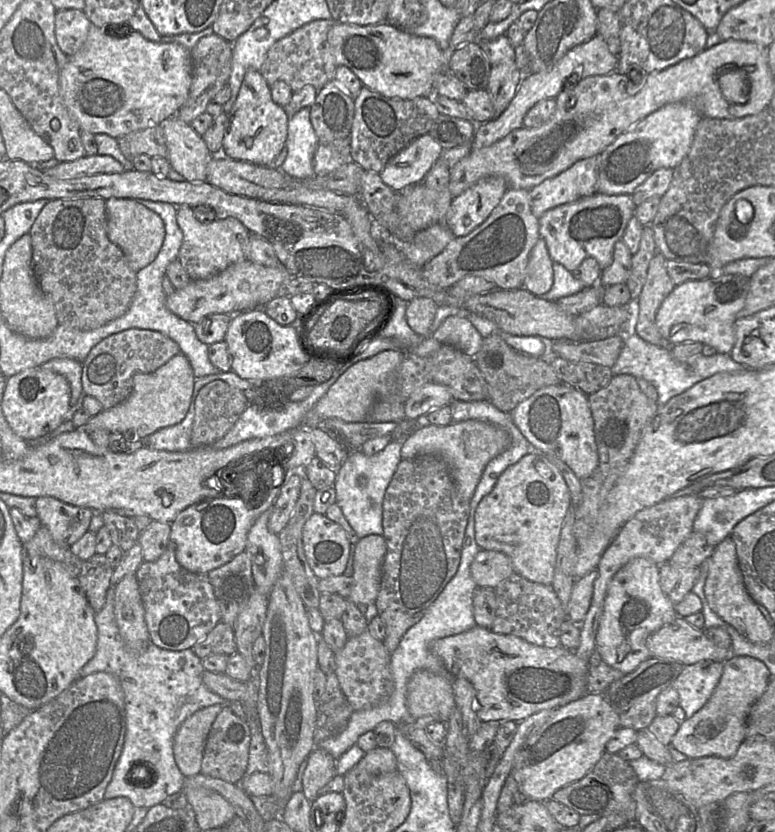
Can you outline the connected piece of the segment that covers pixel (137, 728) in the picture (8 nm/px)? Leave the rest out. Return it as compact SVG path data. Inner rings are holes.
M114 588L107 591L103 608L94 614L97 645L93 658L81 669L80 677L96 672L114 675L123 690L126 704L126 734L121 755L104 799L125 797L135 808L161 804L170 795L183 789L184 776L173 752L174 736L179 726L196 711L230 701L211 692L202 681L201 659L191 650L162 649L151 641L140 653L131 652L124 644L115 619Z

